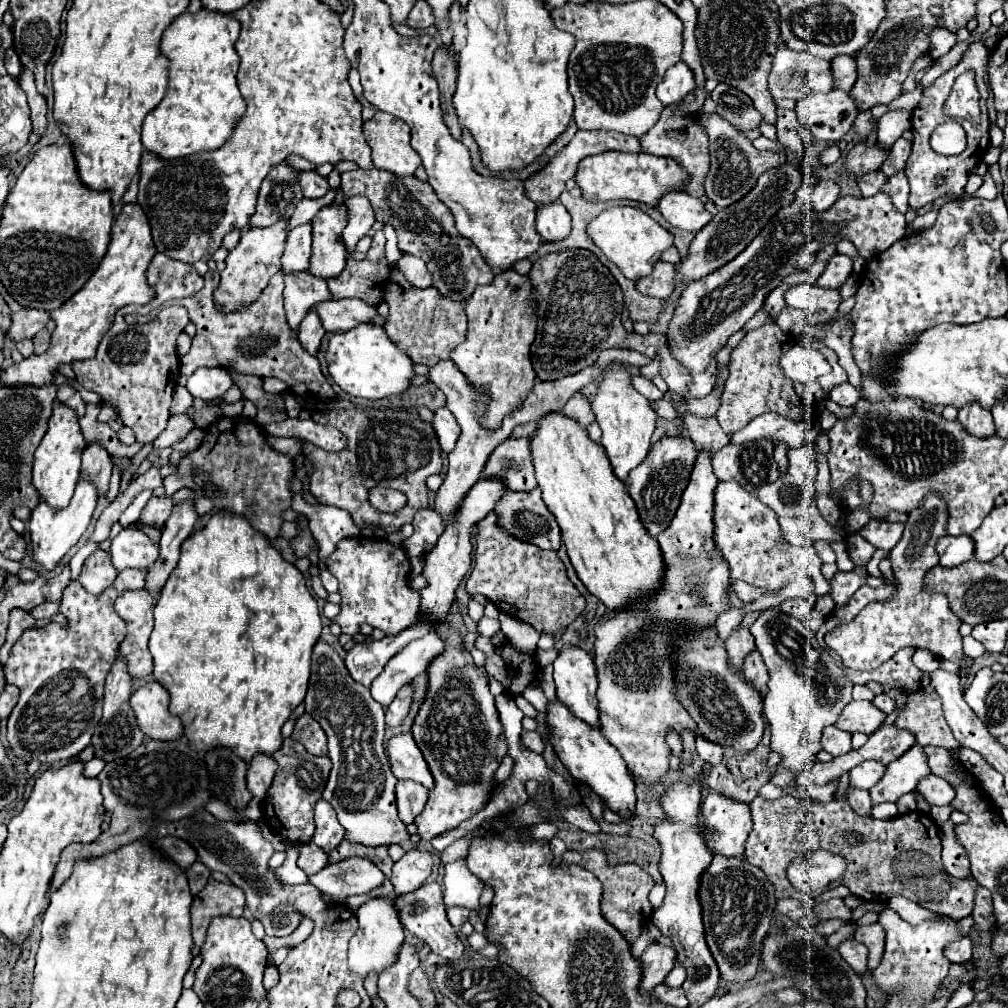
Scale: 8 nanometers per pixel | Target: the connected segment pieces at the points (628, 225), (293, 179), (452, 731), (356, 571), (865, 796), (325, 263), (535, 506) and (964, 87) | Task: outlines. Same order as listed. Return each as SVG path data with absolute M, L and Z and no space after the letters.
M613 206L601 212L597 218L591 220L589 236L605 252L605 256L619 266L623 276L629 280L649 276L653 266L661 260L663 250L673 246L673 236L649 214L645 214L641 208L635 206Z
M281 162L263 180L257 200L257 212L251 216L253 228L267 228L277 222L287 222L295 206L303 200L297 184L297 170Z
M447 624L439 626L437 632L449 648L429 666L429 694L413 724L413 738L435 778L435 788L429 792L423 812L415 818L417 834L423 840L457 828L463 820L485 808L491 798L491 778L507 754L485 668L475 666L461 638Z
M357 536L353 540L343 540L337 552L327 560L327 566L331 574L337 576L339 594L343 596L341 612L335 616L343 634L355 636L361 624L371 624L387 634L397 634L419 620L421 598L419 592L409 588L409 574L403 574L403 566L409 566L409 558L401 552L401 546L383 538Z
M849 784L847 786L847 802L855 810L855 814L867 816L867 812L871 812L871 796L867 790L855 790Z
M325 206L313 218L313 252L309 260L309 272L317 278L329 280L343 272L347 260L347 248L341 238L347 226L345 206Z
M535 488L531 492L505 492L497 500L495 512L497 512L497 528L503 530L505 534L509 534L521 542L529 542L541 550L559 550L561 532L555 522L555 516L543 504L539 488Z
M963 72L953 88L949 98L943 104L943 114L947 118L965 118L973 126L981 122L981 108L979 108L979 88L975 84L975 72Z

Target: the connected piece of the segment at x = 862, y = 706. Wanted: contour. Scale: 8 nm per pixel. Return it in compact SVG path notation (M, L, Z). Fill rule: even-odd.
M853 700L841 710L835 726L845 732L871 734L881 726L883 720L885 720L885 714L877 710L869 700L857 700L857 702Z

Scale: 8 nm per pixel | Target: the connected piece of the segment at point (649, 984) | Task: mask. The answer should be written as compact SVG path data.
M651 944L641 956L641 992L651 992L655 986L663 984L675 966L673 948Z

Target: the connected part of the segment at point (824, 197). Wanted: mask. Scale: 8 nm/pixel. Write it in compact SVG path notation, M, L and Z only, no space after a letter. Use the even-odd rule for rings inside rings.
M821 180L813 190L813 208L815 212L825 212L839 198L839 186L833 180Z

